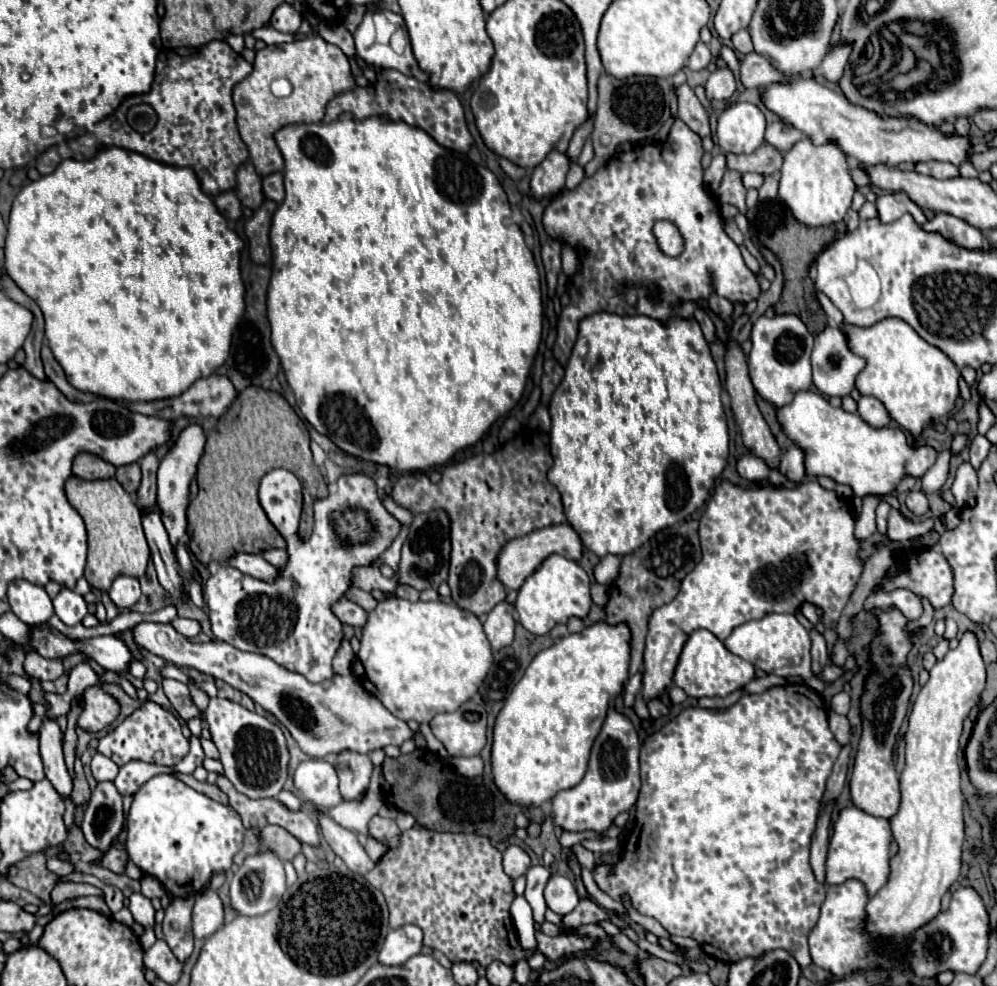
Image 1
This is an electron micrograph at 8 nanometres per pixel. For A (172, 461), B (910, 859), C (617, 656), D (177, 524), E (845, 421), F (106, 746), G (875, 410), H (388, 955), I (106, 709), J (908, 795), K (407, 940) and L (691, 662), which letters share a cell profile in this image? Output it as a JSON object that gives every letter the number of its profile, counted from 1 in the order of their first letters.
{"A":1,"B":2,"C":3,"D":1,"E":4,"F":5,"G":6,"H":7,"I":8,"J":2,"K":7,"L":9}

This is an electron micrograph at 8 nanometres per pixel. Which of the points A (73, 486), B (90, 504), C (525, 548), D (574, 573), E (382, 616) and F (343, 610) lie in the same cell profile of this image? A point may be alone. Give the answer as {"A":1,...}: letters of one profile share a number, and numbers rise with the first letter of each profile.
{"A":1,"B":1,"C":2,"D":3,"E":4,"F":5}

